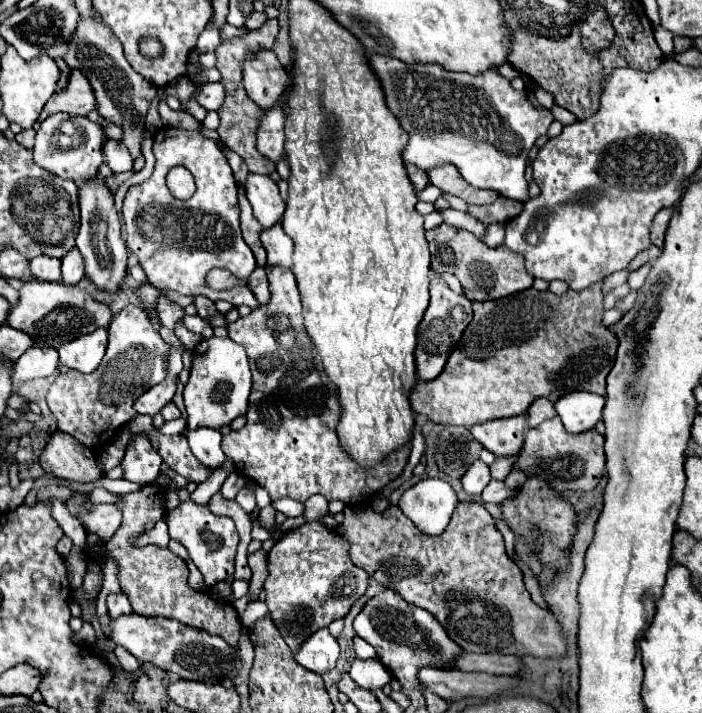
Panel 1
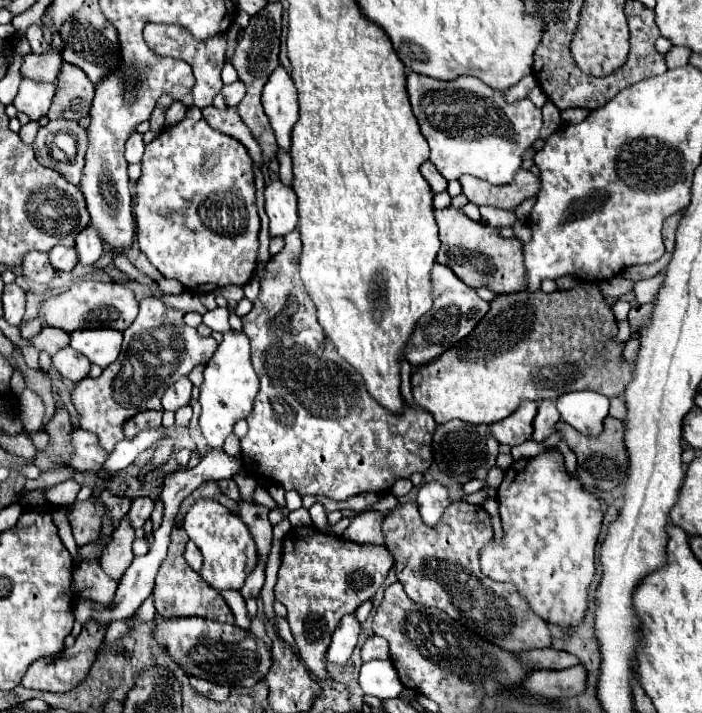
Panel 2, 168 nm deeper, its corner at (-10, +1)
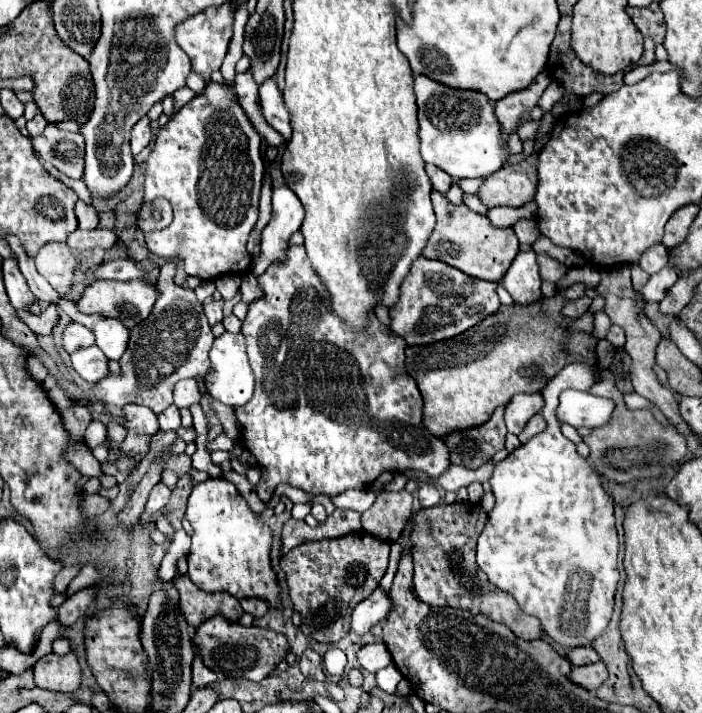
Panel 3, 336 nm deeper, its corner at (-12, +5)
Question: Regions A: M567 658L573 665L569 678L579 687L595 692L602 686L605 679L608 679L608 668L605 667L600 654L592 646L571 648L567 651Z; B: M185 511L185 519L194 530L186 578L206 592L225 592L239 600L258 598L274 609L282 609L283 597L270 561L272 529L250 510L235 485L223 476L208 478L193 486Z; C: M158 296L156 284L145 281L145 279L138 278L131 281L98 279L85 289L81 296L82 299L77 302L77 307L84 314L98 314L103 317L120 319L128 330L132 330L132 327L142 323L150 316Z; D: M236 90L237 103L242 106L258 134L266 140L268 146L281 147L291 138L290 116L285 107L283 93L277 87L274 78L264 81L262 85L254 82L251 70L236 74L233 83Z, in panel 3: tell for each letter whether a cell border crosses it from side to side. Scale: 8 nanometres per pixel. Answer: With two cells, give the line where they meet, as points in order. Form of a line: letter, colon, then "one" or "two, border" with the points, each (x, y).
A: two, border (600, 660), (589, 664), (573, 666)
B: one
C: one
D: two, border (259, 85), (258, 104), (261, 113), (267, 124), (285, 141)

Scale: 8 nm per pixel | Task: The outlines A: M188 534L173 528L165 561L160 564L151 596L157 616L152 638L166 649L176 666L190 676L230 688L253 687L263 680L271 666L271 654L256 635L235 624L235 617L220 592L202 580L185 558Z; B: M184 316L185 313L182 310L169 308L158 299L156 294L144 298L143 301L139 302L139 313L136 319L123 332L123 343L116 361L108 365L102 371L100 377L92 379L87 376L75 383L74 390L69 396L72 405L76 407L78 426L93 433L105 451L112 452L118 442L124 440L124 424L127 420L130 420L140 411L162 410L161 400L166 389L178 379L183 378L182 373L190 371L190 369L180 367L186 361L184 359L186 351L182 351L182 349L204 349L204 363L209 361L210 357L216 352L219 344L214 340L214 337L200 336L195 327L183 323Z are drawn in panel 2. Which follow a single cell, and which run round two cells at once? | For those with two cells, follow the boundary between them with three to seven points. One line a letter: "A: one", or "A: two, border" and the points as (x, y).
A: two, border (157, 616), (202, 616), (218, 622), (234, 624)
B: one

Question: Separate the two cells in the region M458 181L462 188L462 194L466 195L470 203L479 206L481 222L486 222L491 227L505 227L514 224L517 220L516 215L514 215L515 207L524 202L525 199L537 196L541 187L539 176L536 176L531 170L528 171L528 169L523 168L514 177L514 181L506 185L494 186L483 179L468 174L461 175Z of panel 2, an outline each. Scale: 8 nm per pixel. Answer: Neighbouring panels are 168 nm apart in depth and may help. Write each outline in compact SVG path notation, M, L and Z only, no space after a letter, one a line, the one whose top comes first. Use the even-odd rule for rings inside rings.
M523 168L514 177L514 181L506 185L494 186L468 174L461 175L458 181L462 194L466 195L470 203L477 206L489 205L508 211L514 210L525 199L537 196L541 187L539 176Z
M489 205L479 206L479 213L481 222L486 222L491 227L511 226L517 220L516 215L514 215L514 210L498 209L497 207L490 207Z

